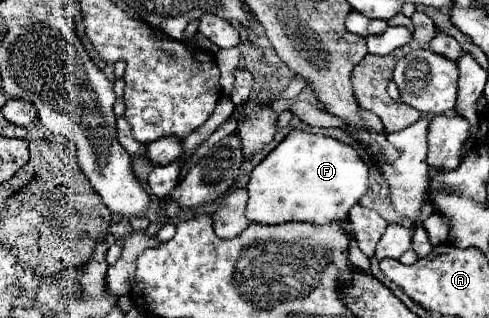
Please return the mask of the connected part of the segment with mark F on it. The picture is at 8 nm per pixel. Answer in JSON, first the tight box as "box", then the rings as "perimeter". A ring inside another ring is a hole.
{"box":[246,131,368,225],"perimeter":[[[290,131],[290,135],[250,173],[246,217],[250,223],[258,225],[274,225],[288,221],[308,221],[318,225],[336,221],[338,225],[344,225],[350,207],[358,203],[358,199],[366,191],[368,191],[368,165],[350,145],[324,135]]]}

